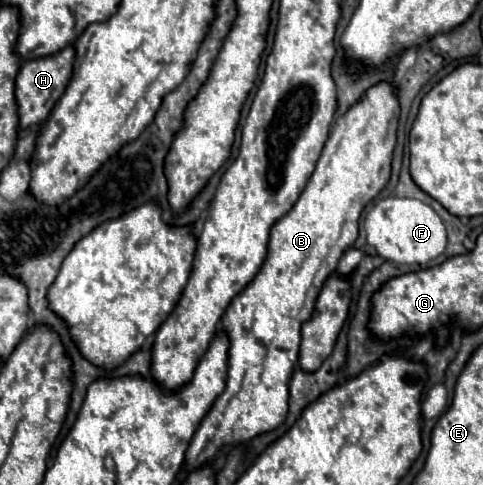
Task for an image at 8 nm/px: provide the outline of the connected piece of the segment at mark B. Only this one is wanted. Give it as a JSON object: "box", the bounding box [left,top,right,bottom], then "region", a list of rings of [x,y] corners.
{"box":[185,81,399,469],"region":[[[379,81],[369,87],[359,103],[335,119],[329,139],[323,147],[323,153],[315,165],[315,171],[301,193],[299,201],[285,213],[273,227],[269,235],[269,251],[265,263],[253,281],[231,301],[223,315],[221,329],[229,335],[229,377],[225,391],[217,397],[205,421],[201,421],[193,441],[187,449],[185,461],[187,469],[197,469],[205,463],[211,463],[223,445],[235,445],[249,441],[259,433],[279,427],[287,415],[287,387],[291,373],[299,361],[299,343],[301,327],[311,319],[315,301],[323,287],[323,281],[337,269],[337,263],[345,249],[353,245],[359,229],[359,215],[363,207],[387,185],[391,175],[391,157],[395,149],[395,133],[399,121],[399,99],[391,91],[389,81]]]}

